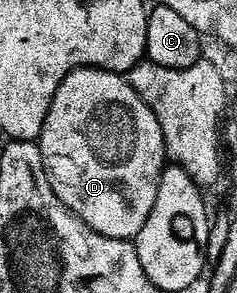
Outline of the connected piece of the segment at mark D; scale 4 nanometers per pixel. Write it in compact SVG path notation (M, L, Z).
M83 67L72 71L59 85L39 140L45 172L63 205L79 216L95 233L112 239L136 240L159 193L161 175L167 166L163 129L155 113L137 96L120 74Z

